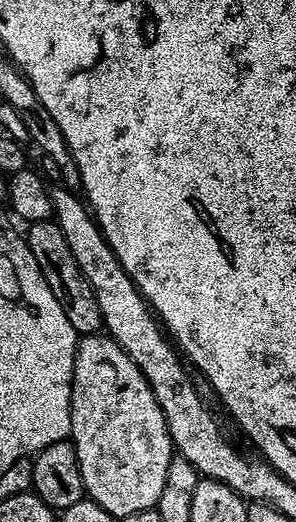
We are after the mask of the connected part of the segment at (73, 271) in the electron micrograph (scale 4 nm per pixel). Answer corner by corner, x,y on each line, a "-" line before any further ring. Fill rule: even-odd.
53,218
41,219
38,223
29,224
28,230
30,232
25,232
24,238
30,246
32,257
36,257
38,269
44,273
46,278
46,286
52,289
54,298
68,317
70,326
76,328
79,336
101,332
104,326
100,305
97,304
93,287
73,259
68,241
65,240
65,235
58,222
55,222

